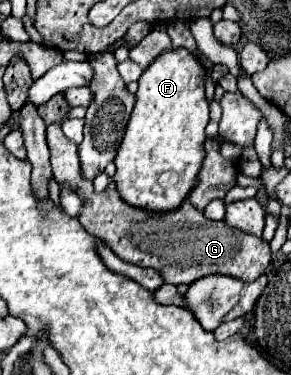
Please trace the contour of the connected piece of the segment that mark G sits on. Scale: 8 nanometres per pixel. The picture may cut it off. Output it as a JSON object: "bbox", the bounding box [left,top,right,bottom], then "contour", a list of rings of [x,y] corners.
{"bbox":[47,125,269,285],"contour":[[[61,125],[47,127],[47,143],[57,183],[71,185],[71,189],[83,201],[83,209],[77,213],[79,223],[85,227],[87,233],[101,239],[123,261],[139,267],[153,267],[161,273],[165,283],[173,285],[191,285],[193,281],[215,273],[237,277],[241,281],[255,281],[269,267],[269,243],[265,243],[257,235],[229,227],[225,221],[207,219],[201,211],[193,209],[189,201],[185,201],[177,211],[155,215],[143,209],[129,207],[117,191],[95,193],[93,181],[81,175],[77,145],[63,135]]]}

